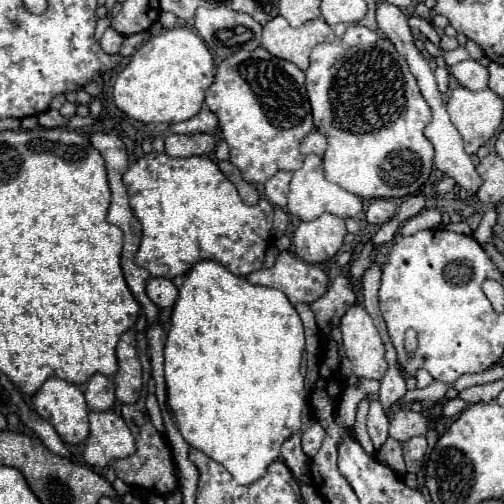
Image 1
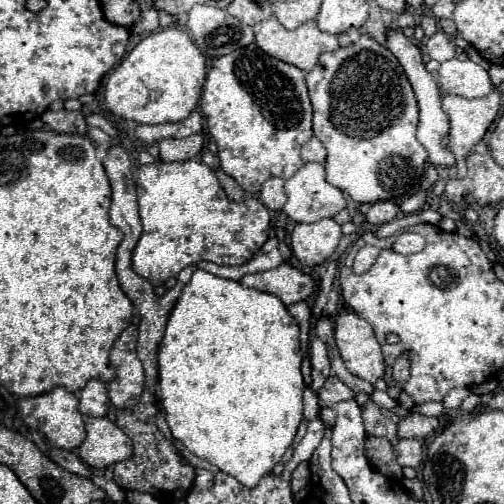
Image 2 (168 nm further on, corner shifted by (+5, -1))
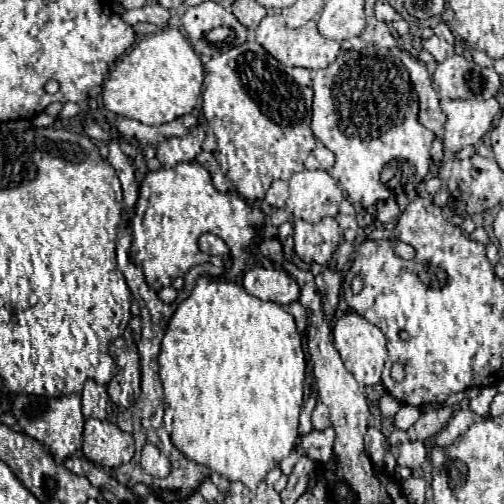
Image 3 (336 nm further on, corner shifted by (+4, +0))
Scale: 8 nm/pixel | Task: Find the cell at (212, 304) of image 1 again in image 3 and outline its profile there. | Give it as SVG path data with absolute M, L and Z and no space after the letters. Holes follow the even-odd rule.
M199 277L191 295L177 307L173 313L165 337L161 341L161 351L159 351L159 379L163 385L164 415L163 425L173 441L173 445L193 463L205 465L211 471L223 475L229 481L241 481L245 483L251 491L255 491L257 483L271 471L275 469L291 451L297 439L297 425L299 425L299 411L303 405L303 392L306 371L305 353L302 347L302 334L297 331L293 317L287 313L285 307L271 303L271 301L261 301L253 295L249 295L243 287L235 283L227 283L215 277Z

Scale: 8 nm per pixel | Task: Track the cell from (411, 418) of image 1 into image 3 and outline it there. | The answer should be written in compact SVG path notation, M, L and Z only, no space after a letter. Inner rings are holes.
M441 407L437 411L425 411L417 419L417 423L407 431L411 441L425 441L427 437L435 435L453 415L453 407Z

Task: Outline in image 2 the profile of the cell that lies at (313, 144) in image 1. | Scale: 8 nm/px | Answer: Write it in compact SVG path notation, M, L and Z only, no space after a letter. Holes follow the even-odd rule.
M310 138L304 146L302 146L302 160L310 160L310 162L324 162L326 158L326 152L324 152L324 146L318 138Z

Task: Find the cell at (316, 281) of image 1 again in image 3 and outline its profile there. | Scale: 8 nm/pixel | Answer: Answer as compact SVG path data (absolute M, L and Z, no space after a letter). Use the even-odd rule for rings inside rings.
M255 267L243 275L243 287L249 295L279 305L289 305L299 299L299 285L277 267Z

